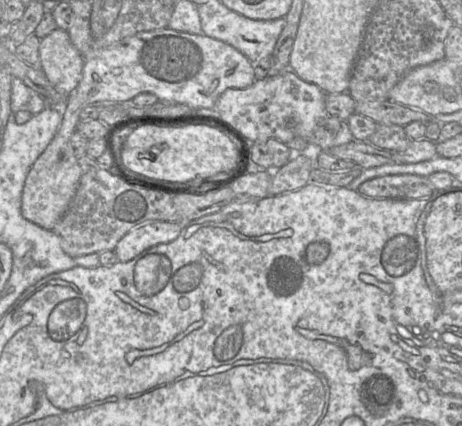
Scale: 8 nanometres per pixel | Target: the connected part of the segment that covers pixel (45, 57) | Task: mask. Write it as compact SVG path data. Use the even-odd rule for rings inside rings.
M56 28L39 45L40 69L54 88L65 97L77 87L84 57L72 44L67 31Z

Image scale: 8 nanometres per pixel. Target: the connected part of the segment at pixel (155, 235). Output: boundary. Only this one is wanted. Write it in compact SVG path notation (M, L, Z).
M147 221L127 234L116 245L118 260L127 262L158 244L169 243L181 233L182 223L169 221Z

